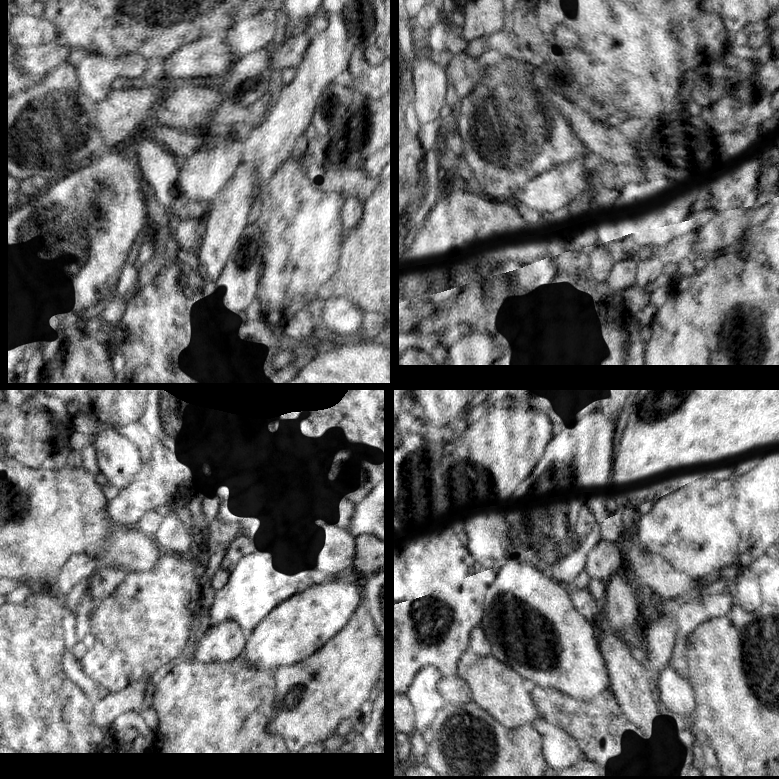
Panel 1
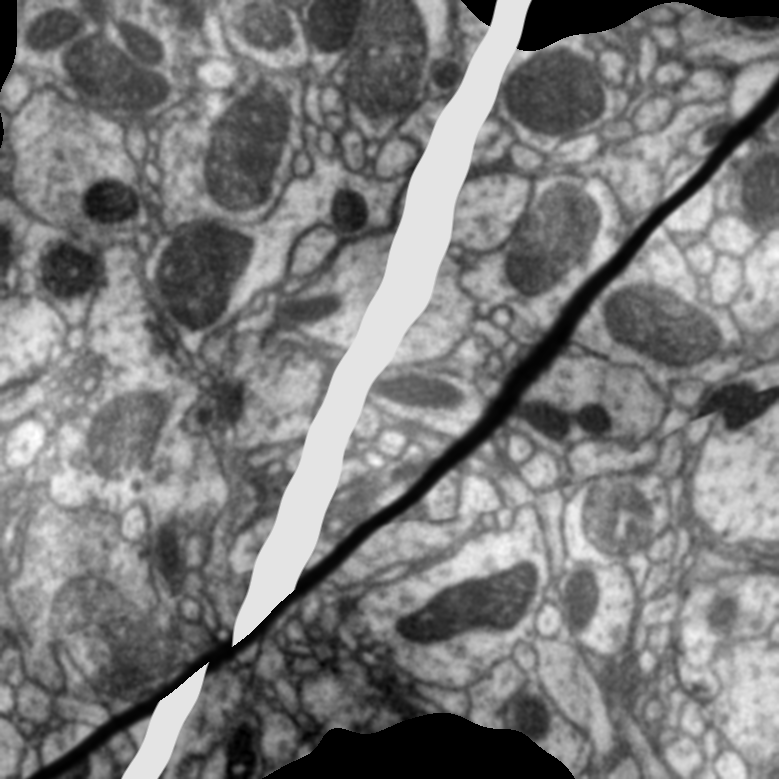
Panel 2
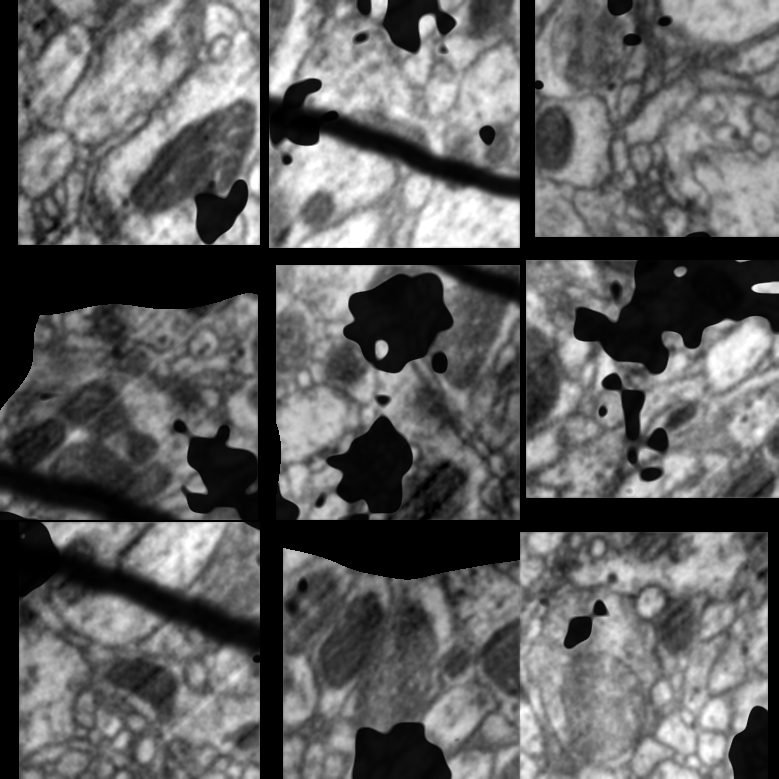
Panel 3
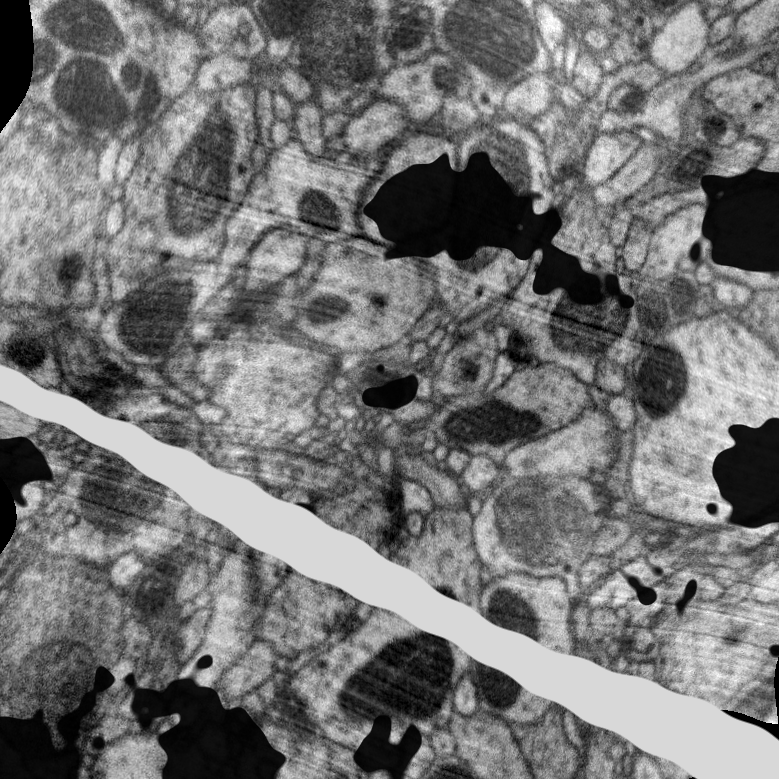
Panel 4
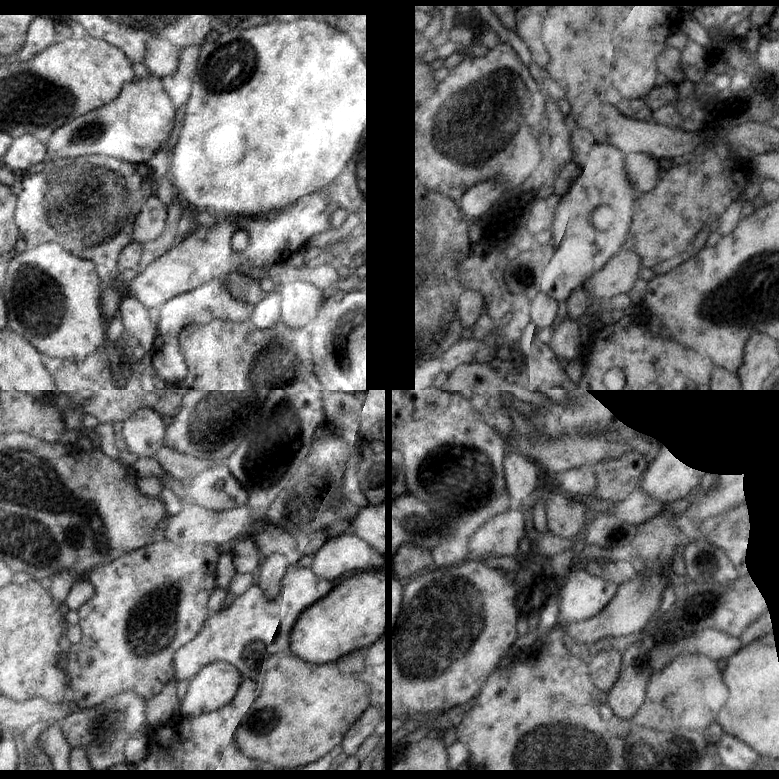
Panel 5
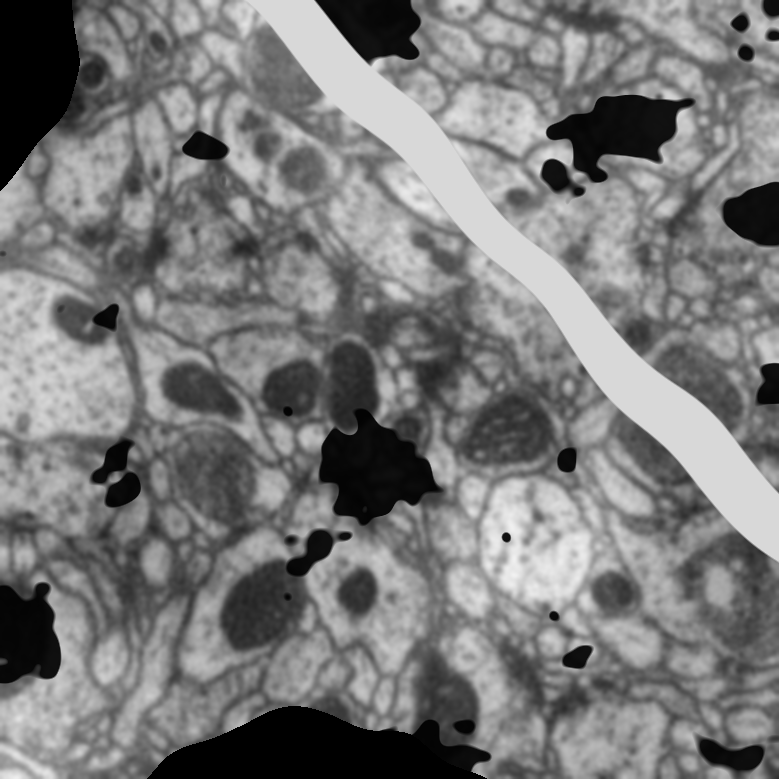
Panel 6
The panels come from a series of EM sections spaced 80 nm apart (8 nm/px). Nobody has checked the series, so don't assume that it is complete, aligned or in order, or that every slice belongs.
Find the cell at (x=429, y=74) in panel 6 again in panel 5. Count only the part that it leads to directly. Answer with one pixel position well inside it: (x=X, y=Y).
(x=340, y=555)

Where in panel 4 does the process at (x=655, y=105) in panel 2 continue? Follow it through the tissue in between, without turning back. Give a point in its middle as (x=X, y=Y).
(x=588, y=75)

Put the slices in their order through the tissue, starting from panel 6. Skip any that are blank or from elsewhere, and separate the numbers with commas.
6, 1, 5, 4, 3, 2

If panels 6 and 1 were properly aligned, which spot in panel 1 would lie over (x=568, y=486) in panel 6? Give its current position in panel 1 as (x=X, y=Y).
(x=625, y=186)

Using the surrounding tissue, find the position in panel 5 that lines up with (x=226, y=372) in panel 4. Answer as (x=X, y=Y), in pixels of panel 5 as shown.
(x=567, y=38)

